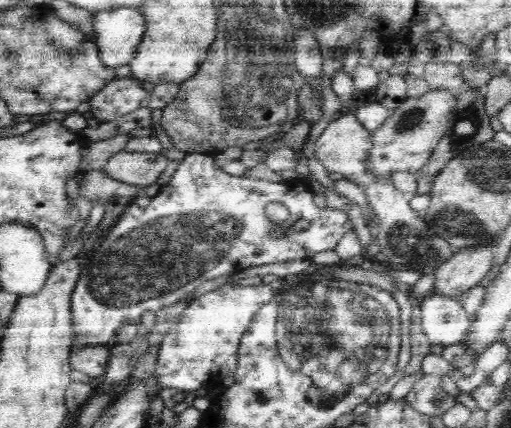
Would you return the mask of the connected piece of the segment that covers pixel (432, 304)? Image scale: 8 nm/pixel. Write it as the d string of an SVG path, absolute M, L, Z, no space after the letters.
M432 291L427 297L419 302L421 309L421 325L430 345L444 345L444 347L457 344L462 341L468 329L471 327L470 319L458 300L450 297L437 295Z

